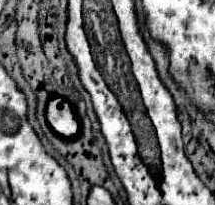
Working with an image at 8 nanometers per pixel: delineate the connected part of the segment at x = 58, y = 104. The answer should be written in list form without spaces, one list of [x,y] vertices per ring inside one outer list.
[[[51,97],[47,103],[47,121],[53,131],[65,139],[77,139],[81,123],[71,107],[71,103],[63,97]]]

